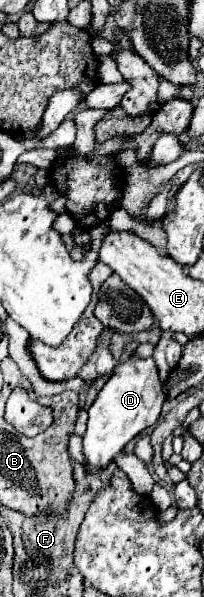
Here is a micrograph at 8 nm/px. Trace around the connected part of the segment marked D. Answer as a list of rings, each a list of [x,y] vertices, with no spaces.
[[[130,356],[128,360],[118,362],[108,382],[98,392],[94,404],[88,410],[90,418],[84,434],[84,454],[88,458],[86,466],[88,472],[92,472],[94,468],[106,468],[134,436],[138,436],[144,428],[156,424],[164,400],[166,394],[158,380],[158,368],[152,356],[150,358]]]

